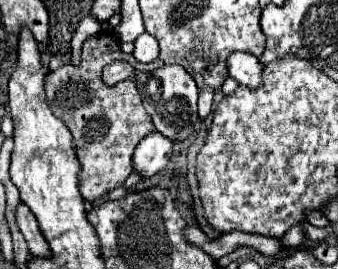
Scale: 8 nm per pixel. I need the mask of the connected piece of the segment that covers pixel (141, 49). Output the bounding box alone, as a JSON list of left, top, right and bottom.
[134,32,160,62]

